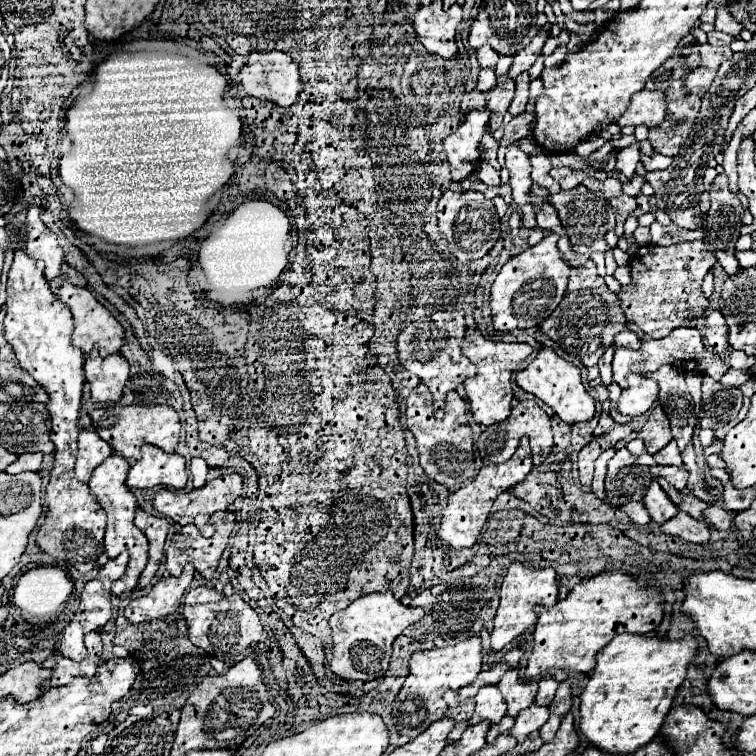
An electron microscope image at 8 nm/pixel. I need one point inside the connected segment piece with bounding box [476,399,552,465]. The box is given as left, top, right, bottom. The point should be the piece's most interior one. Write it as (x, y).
(497, 443)

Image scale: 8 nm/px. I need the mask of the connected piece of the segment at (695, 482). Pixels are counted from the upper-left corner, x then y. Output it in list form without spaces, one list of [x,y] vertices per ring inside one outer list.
[[[692,445],[682,453],[682,459],[684,459],[684,465],[686,465],[688,473],[690,473],[688,485],[686,485],[686,487],[690,489],[690,493],[696,495],[698,499],[710,503],[710,505],[718,503],[718,491],[716,491],[716,489],[710,489],[710,487],[706,485],[704,471],[702,471],[702,469],[698,467],[698,463],[696,463],[696,455],[694,455],[694,447],[692,447]]]

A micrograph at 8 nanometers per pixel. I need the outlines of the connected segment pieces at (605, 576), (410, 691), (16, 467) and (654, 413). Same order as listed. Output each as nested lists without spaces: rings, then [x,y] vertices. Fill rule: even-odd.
[[[624,571],[600,573],[578,583],[552,609],[538,613],[534,627],[534,649],[528,659],[526,677],[534,679],[550,669],[574,669],[588,673],[594,669],[596,653],[618,633],[648,635],[662,621],[662,603],[656,589],[648,589],[642,579],[634,579]]]
[[[472,637],[468,641],[460,641],[454,647],[442,647],[442,649],[430,649],[430,651],[416,651],[410,657],[410,673],[404,681],[404,687],[394,699],[392,719],[400,735],[406,735],[410,739],[418,737],[422,731],[426,731],[434,721],[444,717],[444,711],[448,705],[442,701],[444,691],[448,689],[460,689],[464,685],[474,683],[476,675],[482,669],[482,653],[480,653],[480,637]]]
[[[22,453],[14,463],[6,467],[6,473],[22,473],[22,471],[40,471],[42,465],[42,453]]]
[[[656,405],[656,407],[650,411],[648,421],[644,423],[644,427],[642,427],[642,431],[640,431],[638,435],[644,439],[646,451],[652,453],[652,455],[654,455],[656,451],[660,451],[660,449],[672,439],[668,417],[666,417],[666,413],[662,411],[660,405]]]

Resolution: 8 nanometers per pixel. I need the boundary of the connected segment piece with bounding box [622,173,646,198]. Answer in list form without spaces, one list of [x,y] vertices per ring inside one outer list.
[[[636,173],[629,182],[623,184],[622,189],[624,193],[636,198],[641,194],[641,187],[644,184],[644,181],[646,181],[644,175],[638,175],[638,173]]]

